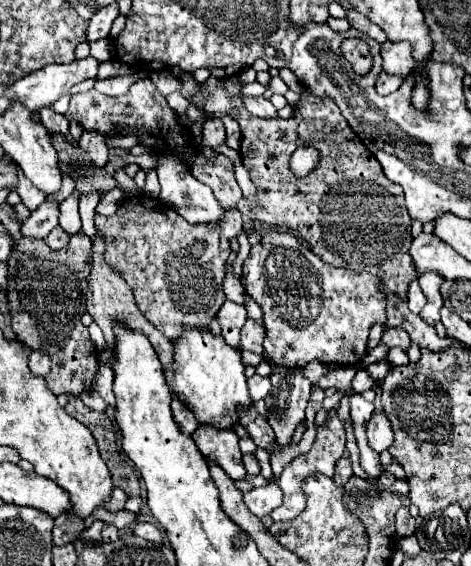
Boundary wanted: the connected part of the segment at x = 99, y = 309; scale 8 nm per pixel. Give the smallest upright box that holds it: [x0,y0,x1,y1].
[87,232,173,366]

